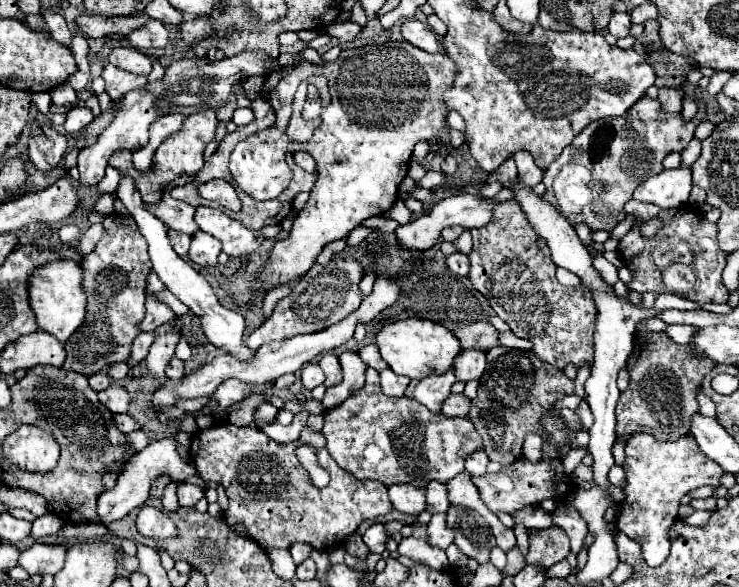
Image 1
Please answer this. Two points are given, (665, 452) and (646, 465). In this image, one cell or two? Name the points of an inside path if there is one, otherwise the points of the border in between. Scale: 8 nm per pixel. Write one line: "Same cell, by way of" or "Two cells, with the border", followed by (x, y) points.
Same cell, by way of (653, 459)

